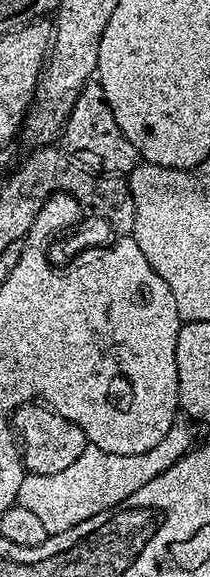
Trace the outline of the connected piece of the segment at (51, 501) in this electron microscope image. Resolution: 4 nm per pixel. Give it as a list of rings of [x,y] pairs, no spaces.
[[[179,415],[171,423],[171,431],[167,431],[163,443],[155,443],[155,447],[151,447],[151,451],[143,451],[143,455],[111,455],[102,449],[87,447],[83,455],[79,455],[77,464],[67,467],[61,473],[26,475],[23,487],[19,487],[17,504],[39,515],[43,527],[47,527],[50,535],[67,531],[83,523],[83,519],[91,519],[91,515],[99,515],[99,511],[115,507],[115,503],[127,499],[127,495],[135,495],[135,491],[151,483],[155,475],[163,475],[167,467],[174,465],[184,453],[189,452],[194,444],[193,429],[194,422]]]

